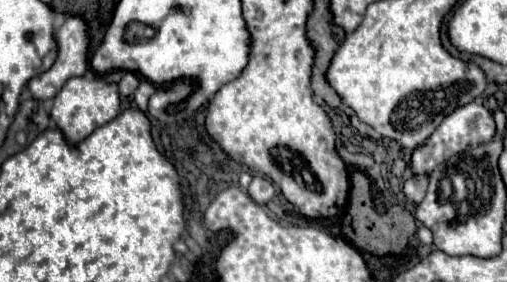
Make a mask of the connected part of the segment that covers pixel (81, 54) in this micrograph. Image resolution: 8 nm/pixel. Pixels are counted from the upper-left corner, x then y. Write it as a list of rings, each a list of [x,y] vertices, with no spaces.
[[[69,16],[61,30],[55,34],[57,42],[57,58],[53,66],[37,76],[31,78],[27,88],[35,100],[49,100],[53,98],[61,86],[75,76],[83,76],[87,72],[87,26],[81,18]]]

